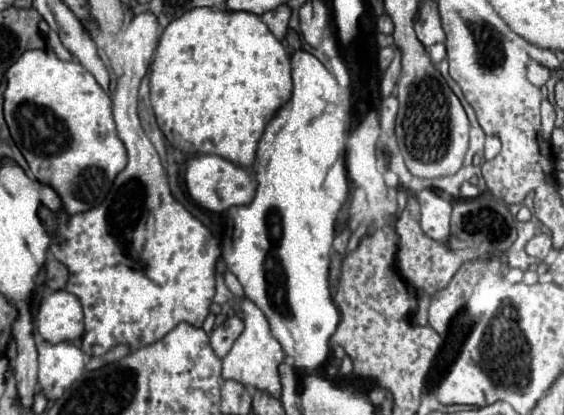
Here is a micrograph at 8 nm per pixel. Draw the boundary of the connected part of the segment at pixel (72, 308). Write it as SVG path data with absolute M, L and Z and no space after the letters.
M65 289L47 293L39 303L35 323L39 335L49 343L75 341L83 335L81 301Z

